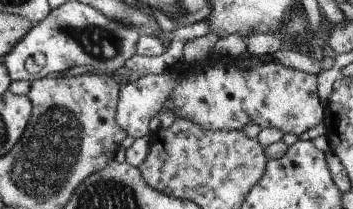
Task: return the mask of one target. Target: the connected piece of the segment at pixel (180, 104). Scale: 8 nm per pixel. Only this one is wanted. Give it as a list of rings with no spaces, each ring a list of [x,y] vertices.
[[[210,55],[198,63],[177,63],[176,68],[162,75],[148,74],[137,81],[121,83],[116,102],[115,124],[129,137],[147,137],[150,133],[149,120],[157,116],[165,101],[171,99],[174,116],[184,118],[205,130],[241,130],[248,124],[257,124],[262,128],[275,128],[283,134],[295,134],[297,137],[323,122],[324,108],[317,96],[316,75],[309,75],[291,68],[281,67],[270,57],[260,57],[260,65],[240,69],[239,58]]]

